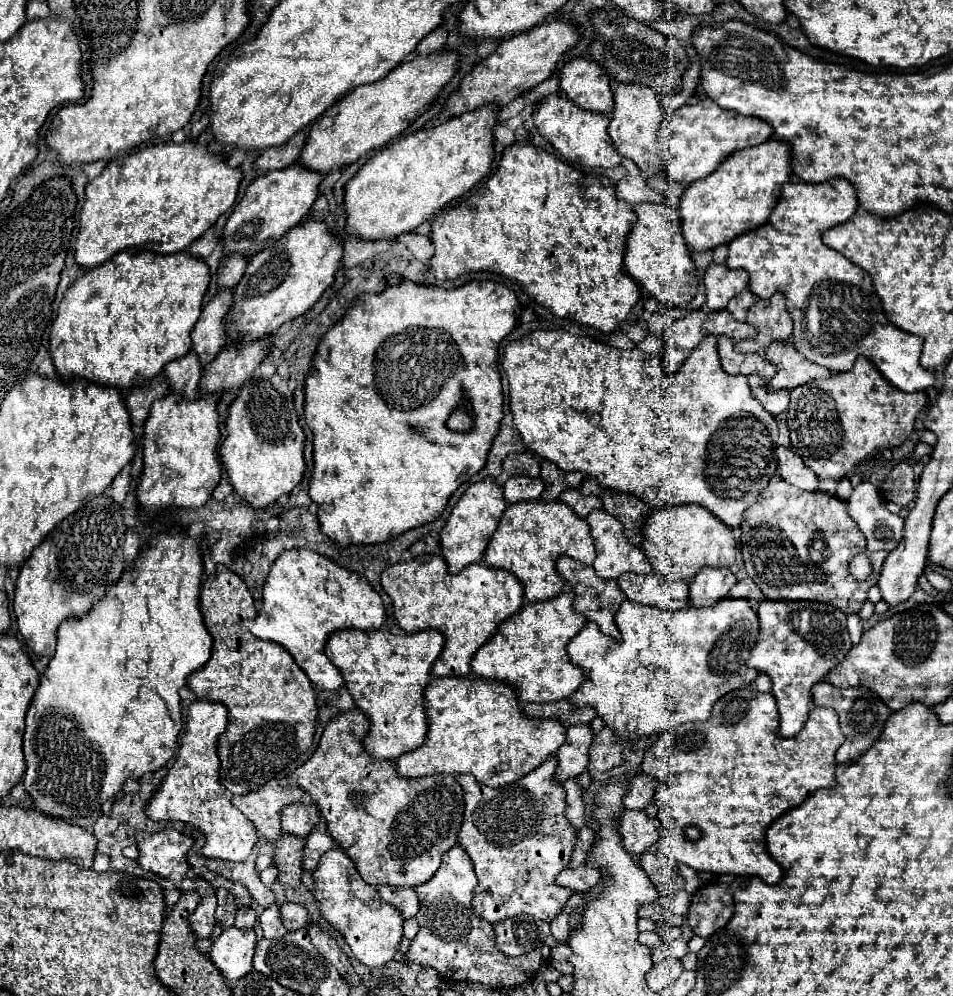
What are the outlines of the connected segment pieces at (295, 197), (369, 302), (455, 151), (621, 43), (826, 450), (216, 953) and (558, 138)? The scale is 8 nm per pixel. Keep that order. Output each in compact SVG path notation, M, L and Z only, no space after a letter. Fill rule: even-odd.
M297 163L257 177L247 187L243 199L235 205L233 213L225 223L223 237L221 237L225 245L225 253L229 255L233 251L239 251L239 253L255 255L261 249L265 249L265 245L271 239L281 237L287 229L301 223L303 217L309 215L315 199L319 197L319 185L323 177L325 175L321 173L309 173L309 169L301 169L301 165Z
M403 281L399 287L387 287L383 293L361 295L347 311L347 315L327 331L313 359L315 373L311 373L305 381L305 419L311 431L315 433L315 449L313 449L315 469L309 481L309 497L319 507L317 517L321 531L325 535L329 535L339 545L375 545L375 543L391 541L409 529L435 521L443 513L451 493L463 481L471 479L475 473L483 469L493 437L497 435L499 423L503 419L503 393L501 393L501 375L497 369L497 357L499 357L497 349L501 339L507 337L517 326L522 309L521 303L517 301L515 293L509 287L493 281L471 281L457 289L427 287L427 285ZM463 400L469 402L472 407L472 412L476 416L475 425L467 432L449 431L445 421L449 419L457 403Z
M489 103L441 125L395 139L377 151L345 187L347 233L371 241L397 239L405 231L415 231L451 199L467 193L491 171L493 127L499 123L499 111L499 105Z
M601 9L593 13L595 49L589 49L593 61L599 61L617 83L637 83L653 89L657 95L681 91L683 73L689 57L679 39L667 37L641 21L629 19L617 9Z
M857 357L851 371L791 391L787 409L791 447L819 481L839 481L869 455L899 447L913 433L915 417L925 405L927 395L923 391L905 393L895 389L865 357Z
M229 927L225 929L211 945L211 949L207 951L207 957L213 959L215 969L219 969L219 973L227 979L241 979L245 973L249 973L251 967L251 959L255 953L255 931L247 929L235 929Z
M551 95L545 99L535 113L535 127L537 131L557 149L559 155L563 155L569 161L575 161L585 167L617 167L621 163L621 155L615 151L613 141L607 133L609 127L609 117L591 113L585 109L579 109L573 101L565 97Z

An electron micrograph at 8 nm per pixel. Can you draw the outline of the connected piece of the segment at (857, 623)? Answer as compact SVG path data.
M851 615L849 619L847 619L847 629L849 629L849 633L851 633L851 643L853 645L857 645L859 643L859 639L861 639L861 619L859 619L859 615Z

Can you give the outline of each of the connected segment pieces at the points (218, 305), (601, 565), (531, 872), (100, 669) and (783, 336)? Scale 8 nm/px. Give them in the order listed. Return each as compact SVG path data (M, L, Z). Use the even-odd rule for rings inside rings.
M219 289L217 295L203 307L201 317L191 333L193 351L199 355L201 365L207 365L217 357L221 347L227 343L225 317L233 307L233 291Z
M597 509L587 517L587 523L591 527L591 537L595 543L595 563L593 569L597 573L597 577L601 579L617 579L621 573L651 573L651 565L645 557L645 553L639 547L633 547L629 543L629 539L623 533L623 525L609 513L605 513L605 509Z
M555 755L519 781L491 789L477 785L473 775L459 775L465 793L465 813L457 835L457 845L467 851L479 877L473 907L491 925L519 913L537 919L553 919L573 895L555 885L555 875L569 863L575 831L565 821L565 789L555 781Z
M179 531L177 535L159 533L149 539L149 543L133 559L129 569L123 571L123 575L117 579L117 583L111 585L111 589L107 589L105 597L101 597L101 601L97 601L87 615L67 617L59 625L57 651L53 655L53 659L49 661L45 673L41 675L39 687L29 705L27 719L25 719L27 729L25 729L25 737L23 737L23 751L25 751L25 761L27 761L27 771L25 771L23 783L41 813L65 819L69 823L75 823L75 819L79 819L79 817L99 813L101 803L107 799L113 799L121 791L125 779L139 779L147 771L157 771L159 767L167 765L167 761L175 755L177 735L183 727L181 707L179 707L179 689L185 685L187 675L201 669L211 657L211 635L207 633L207 629L203 625L203 615L199 611L201 573L203 573L203 537L189 537L185 531Z
M775 293L771 299L757 301L749 309L747 323L757 329L757 337L751 341L739 341L735 349L741 353L761 353L771 341L787 341L793 331L793 321L785 311L785 297L781 293Z

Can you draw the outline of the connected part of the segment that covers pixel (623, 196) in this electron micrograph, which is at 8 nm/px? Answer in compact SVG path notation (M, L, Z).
M627 175L617 183L617 199L637 205L637 203L663 203L663 197L655 193L651 187L647 187L645 179L641 175L633 177Z

